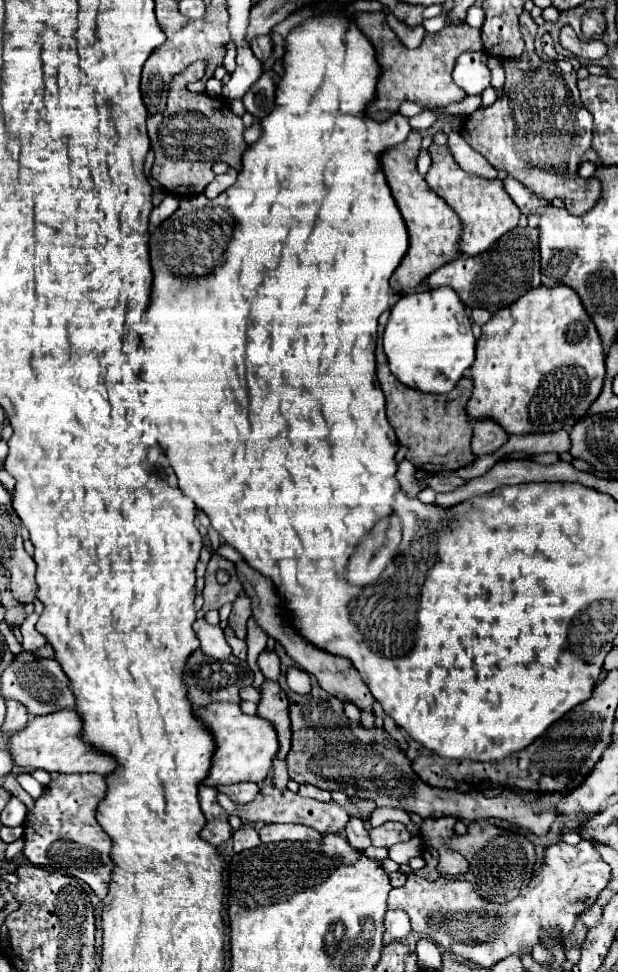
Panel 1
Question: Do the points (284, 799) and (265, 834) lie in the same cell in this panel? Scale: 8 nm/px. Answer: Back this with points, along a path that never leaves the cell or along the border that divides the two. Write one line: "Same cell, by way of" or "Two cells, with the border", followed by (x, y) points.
Two cells, with the border (258, 826), (275, 823), (301, 824), (304, 826), (309, 826), (314, 830), (317, 830), (323, 837)

